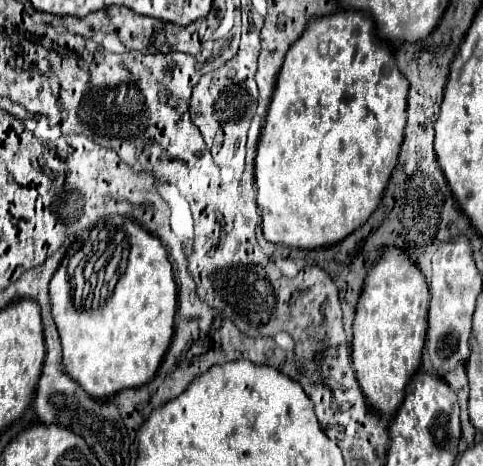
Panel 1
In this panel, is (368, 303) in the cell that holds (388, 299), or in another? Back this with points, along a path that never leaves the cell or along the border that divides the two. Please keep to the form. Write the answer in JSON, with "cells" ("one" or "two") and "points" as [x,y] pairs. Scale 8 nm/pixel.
{"cells":"one","points":[[378,299]]}

